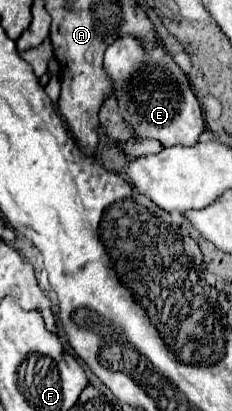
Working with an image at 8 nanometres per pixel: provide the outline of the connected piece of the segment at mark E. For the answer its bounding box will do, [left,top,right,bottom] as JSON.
[104,37,204,147]

